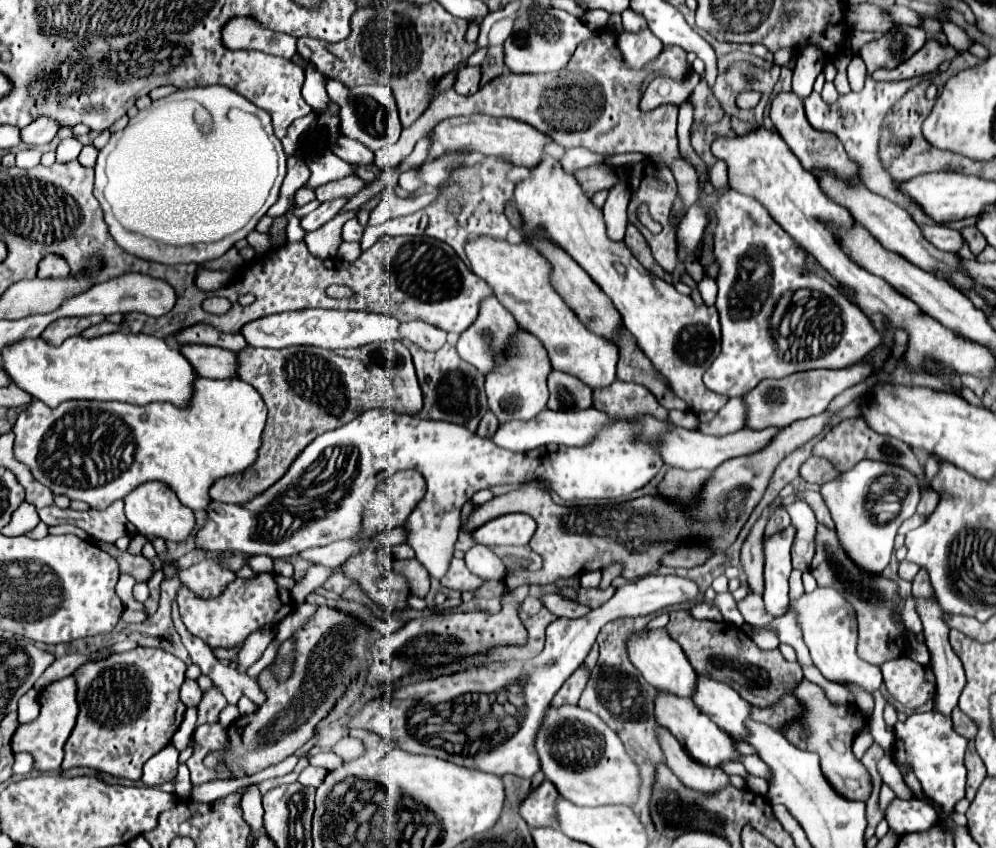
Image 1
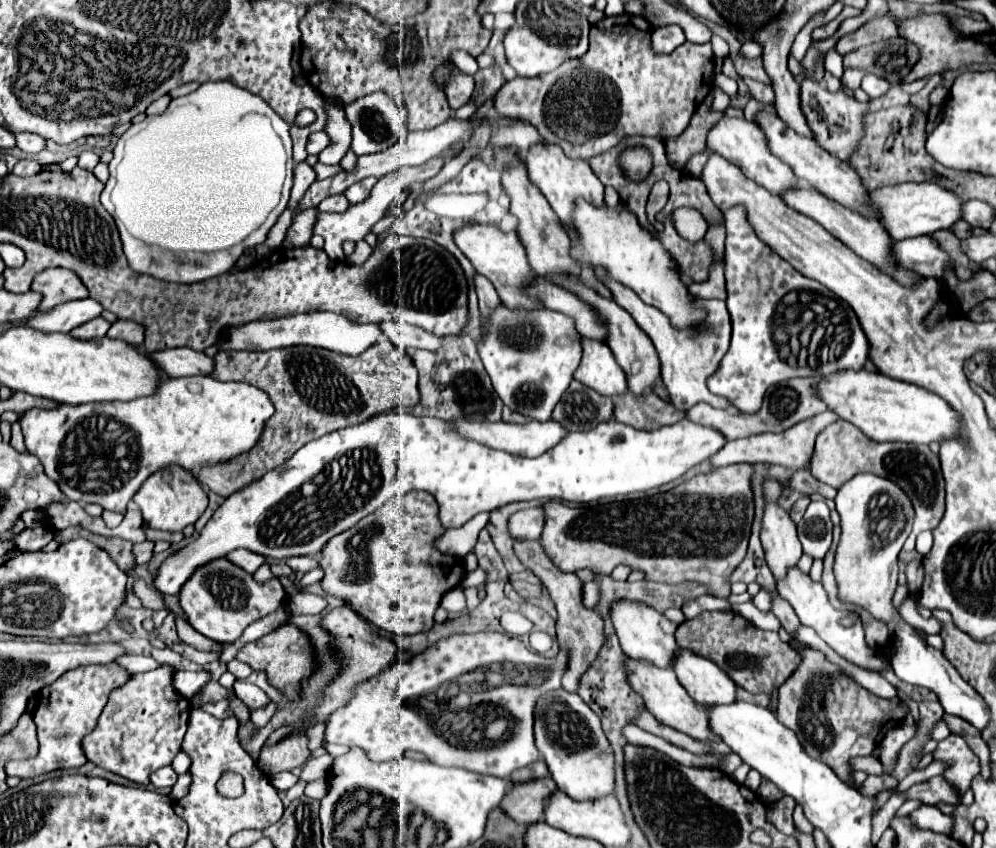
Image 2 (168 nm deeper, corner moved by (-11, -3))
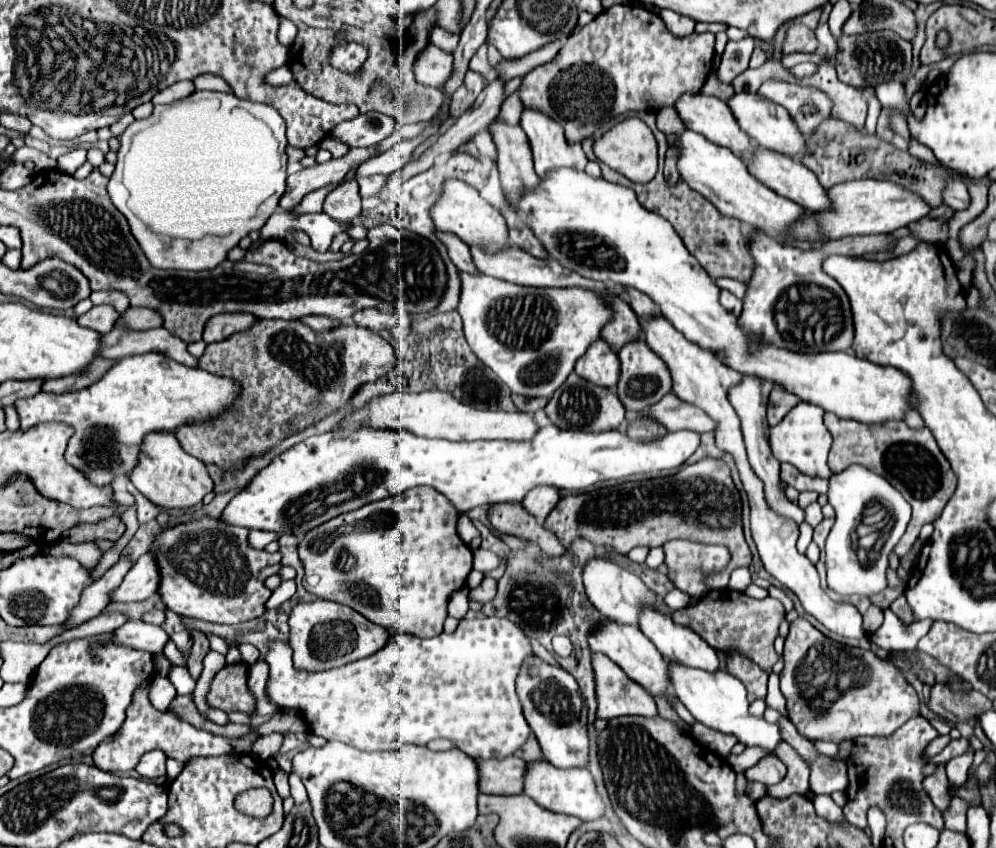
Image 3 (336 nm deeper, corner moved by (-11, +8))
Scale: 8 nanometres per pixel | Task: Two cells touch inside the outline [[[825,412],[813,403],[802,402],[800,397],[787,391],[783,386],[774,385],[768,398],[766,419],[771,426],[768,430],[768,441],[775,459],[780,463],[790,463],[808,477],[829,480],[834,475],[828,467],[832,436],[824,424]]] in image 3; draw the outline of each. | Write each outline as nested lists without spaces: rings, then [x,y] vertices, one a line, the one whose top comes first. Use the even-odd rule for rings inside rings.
[[[774,385],[768,398],[766,419],[771,427],[778,425],[789,413],[791,408],[797,406],[802,400],[794,393],[787,391],[781,385]]]
[[[800,402],[791,408],[778,425],[768,430],[768,441],[775,459],[780,463],[790,463],[808,477],[821,477],[829,480],[834,475],[828,467],[832,436],[824,424],[825,412],[819,406],[807,402]]]

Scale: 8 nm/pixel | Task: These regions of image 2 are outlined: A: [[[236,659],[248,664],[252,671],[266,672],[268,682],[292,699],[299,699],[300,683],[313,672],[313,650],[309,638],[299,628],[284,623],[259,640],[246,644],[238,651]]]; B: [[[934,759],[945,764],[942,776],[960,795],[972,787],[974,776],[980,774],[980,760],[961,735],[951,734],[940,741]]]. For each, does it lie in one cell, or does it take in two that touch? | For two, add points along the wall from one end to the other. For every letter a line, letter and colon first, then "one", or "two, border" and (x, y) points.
A: one
B: one

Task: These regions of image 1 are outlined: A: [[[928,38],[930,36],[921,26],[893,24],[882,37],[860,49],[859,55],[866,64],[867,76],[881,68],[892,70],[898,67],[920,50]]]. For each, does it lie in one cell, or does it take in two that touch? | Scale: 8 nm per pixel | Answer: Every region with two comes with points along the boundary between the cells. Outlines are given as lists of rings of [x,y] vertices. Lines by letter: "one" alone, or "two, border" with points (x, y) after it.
A: one

